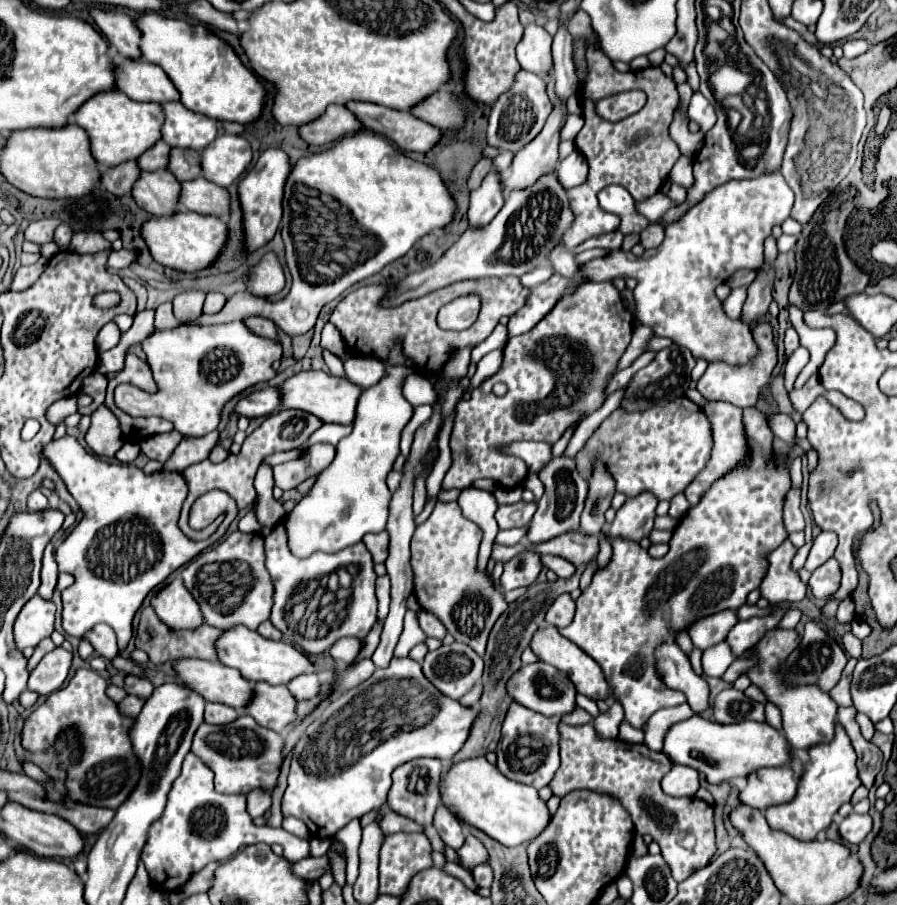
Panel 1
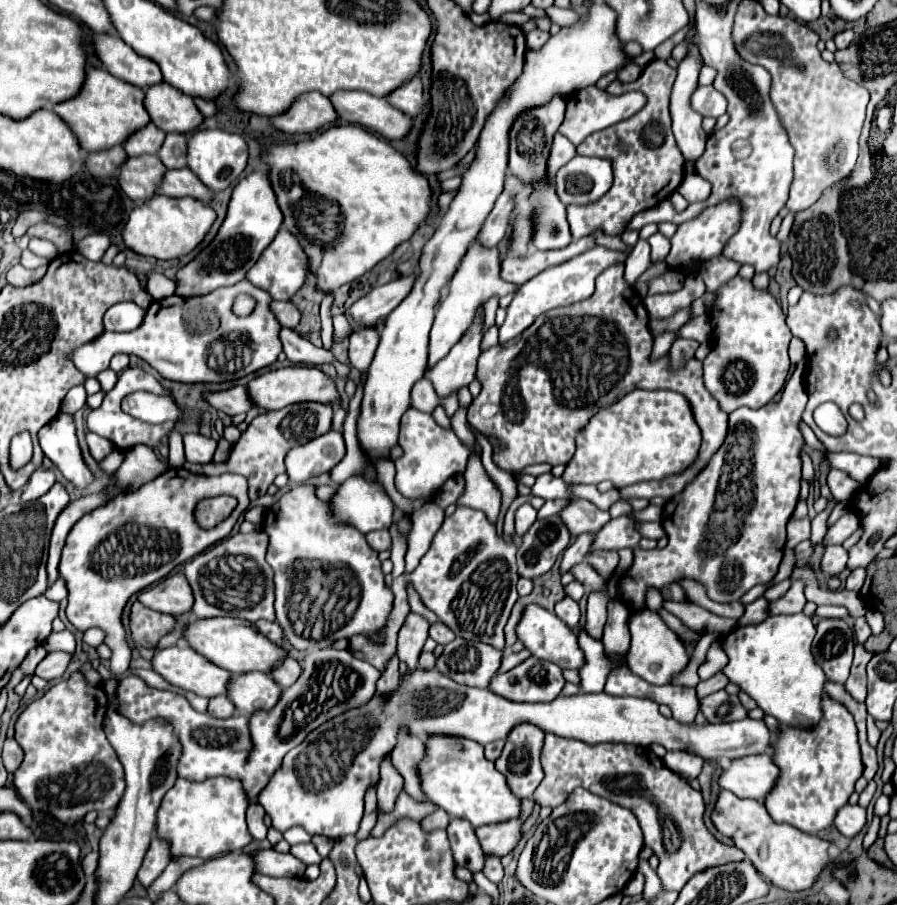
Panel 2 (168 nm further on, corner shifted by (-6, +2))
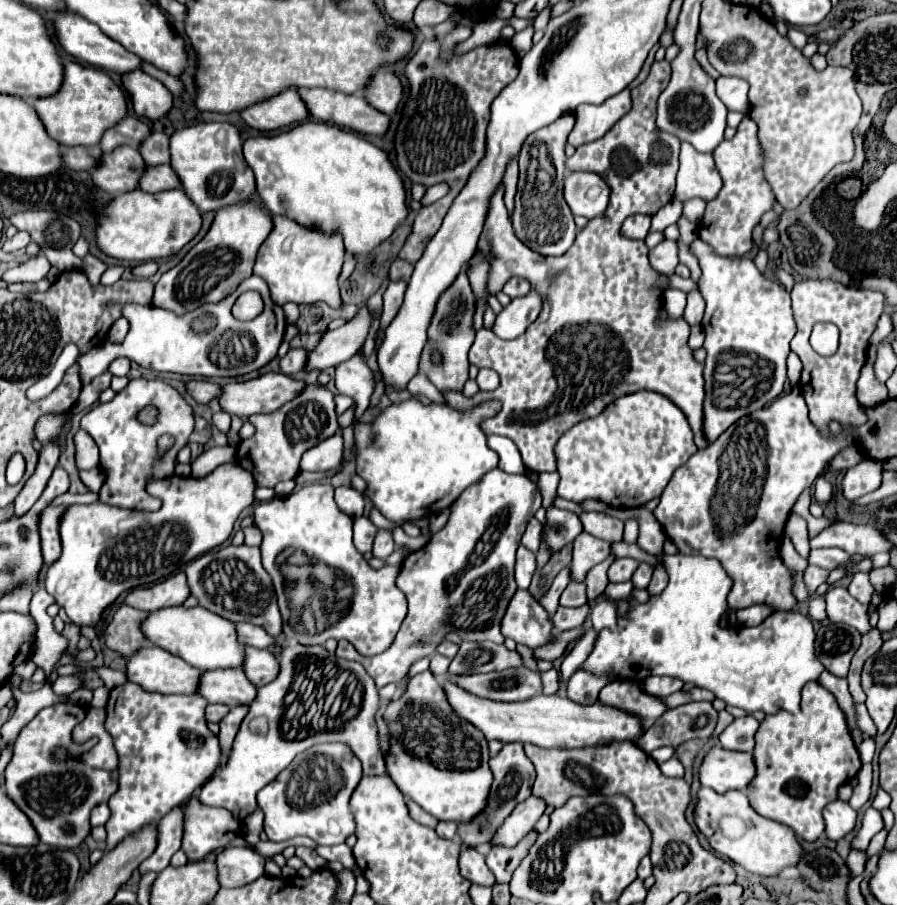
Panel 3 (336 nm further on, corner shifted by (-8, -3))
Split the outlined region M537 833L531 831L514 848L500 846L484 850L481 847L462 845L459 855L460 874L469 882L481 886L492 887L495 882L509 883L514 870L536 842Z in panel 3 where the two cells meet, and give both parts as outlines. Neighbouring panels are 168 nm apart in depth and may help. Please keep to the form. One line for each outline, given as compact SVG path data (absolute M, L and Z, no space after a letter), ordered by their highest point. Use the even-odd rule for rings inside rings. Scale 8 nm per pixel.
M531 831L514 848L500 846L486 850L485 862L488 869L492 871L497 883L510 882L514 870L520 865L521 860L525 858L525 854L528 853L528 849L531 849L531 845L536 842L537 833L537 831Z
M462 845L459 855L460 874L471 883L492 887L496 880L486 865L485 853L484 848Z

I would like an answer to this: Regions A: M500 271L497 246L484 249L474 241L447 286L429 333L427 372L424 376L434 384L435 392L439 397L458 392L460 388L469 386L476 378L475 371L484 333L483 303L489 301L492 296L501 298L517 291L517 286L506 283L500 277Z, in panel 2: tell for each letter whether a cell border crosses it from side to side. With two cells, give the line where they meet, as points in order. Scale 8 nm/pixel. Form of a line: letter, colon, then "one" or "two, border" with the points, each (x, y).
A: two, border (482, 305), (476, 309), (471, 322), (459, 339), (444, 356), (427, 370)

